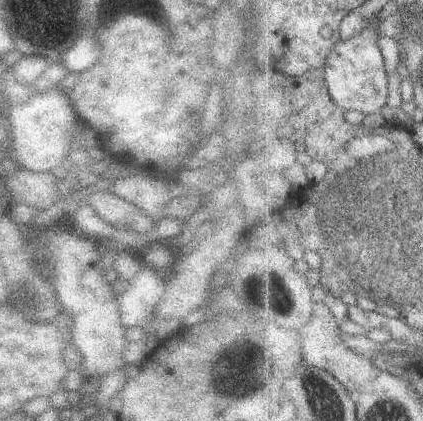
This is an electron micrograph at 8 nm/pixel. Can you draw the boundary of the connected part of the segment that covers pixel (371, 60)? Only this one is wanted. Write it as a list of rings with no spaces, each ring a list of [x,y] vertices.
[[[377,18],[370,22],[370,26],[350,40],[341,40],[333,48],[326,63],[326,80],[333,101],[346,110],[361,110],[367,115],[381,113],[388,109],[389,101],[389,71],[385,67],[383,51],[377,40],[383,37],[380,33],[380,23]]]

